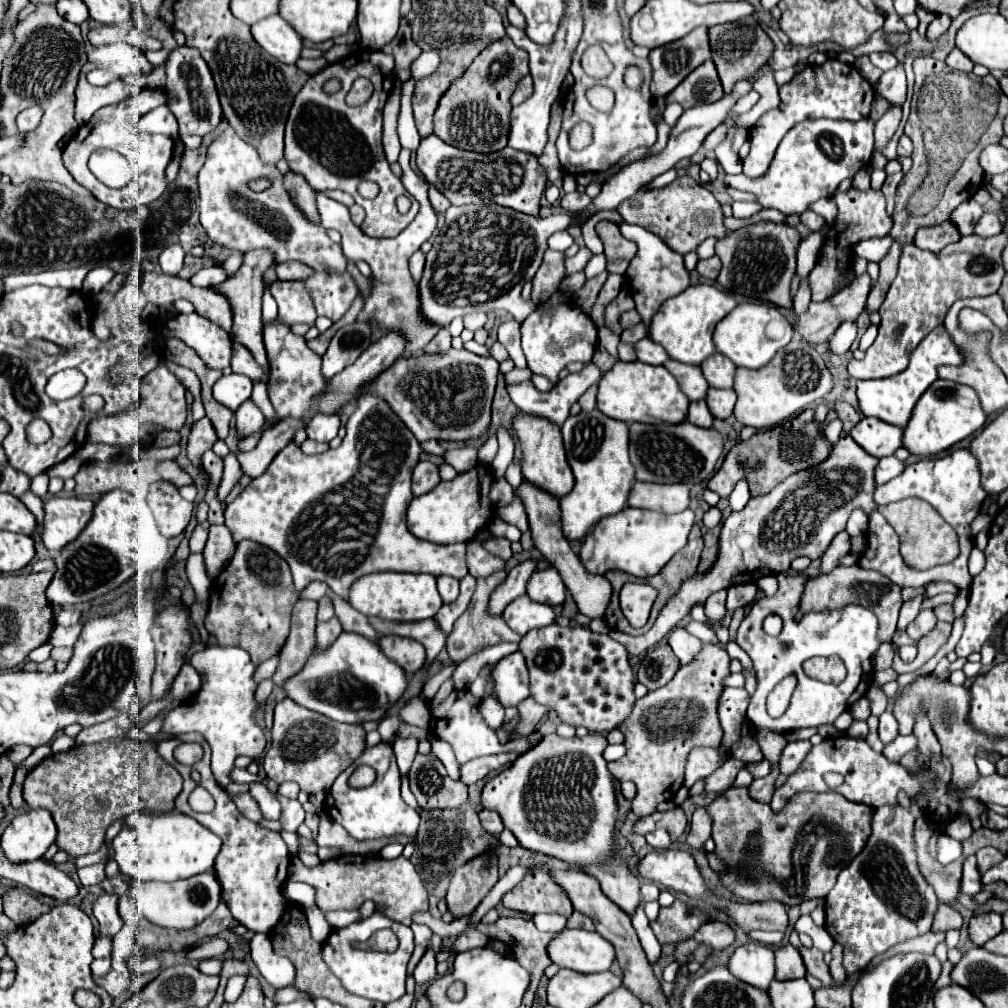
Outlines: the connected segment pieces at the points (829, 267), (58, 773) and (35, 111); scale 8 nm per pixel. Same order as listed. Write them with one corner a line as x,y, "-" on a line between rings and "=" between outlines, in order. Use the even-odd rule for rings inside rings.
849,187
849,191
845,191
845,193
837,191
833,195
833,199
839,207
837,221
829,229
819,263
807,275
807,283
811,287
811,301
825,301
827,299
829,291
835,287
835,281
841,279
841,275
847,271
847,263
851,263
855,243
869,239
869,237
885,237
891,229
891,217
885,211
885,197
881,191
875,191
875,189
861,191
861,189
=
113,739
105,743
95,745
79,745
63,753
53,753
51,757
43,759
25,779
23,785
23,799
29,809
47,809
57,825
57,845
59,849
67,851
69,857
79,857
87,853
95,853
105,839
107,827
127,817
133,811
149,809
149,811
173,811
175,797
181,793
183,779
167,765
155,751
155,745
151,741
141,743
133,739
=
29,107
17,115
17,127
21,131
33,131
41,121
41,107

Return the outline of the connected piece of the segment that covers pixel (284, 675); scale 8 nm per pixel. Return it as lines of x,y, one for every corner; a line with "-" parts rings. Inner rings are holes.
299,599
293,607
291,633
285,647
281,649
281,659
275,675
271,677
275,685
283,685
293,673
301,671
311,649
315,647
315,625
317,625
317,603

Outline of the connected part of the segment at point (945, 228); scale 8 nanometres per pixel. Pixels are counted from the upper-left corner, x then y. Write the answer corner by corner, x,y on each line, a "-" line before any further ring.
945,221
943,225
935,229
919,229
915,235
915,245
925,251
939,251
949,243
955,243
961,235
957,235
957,229
953,229
951,221

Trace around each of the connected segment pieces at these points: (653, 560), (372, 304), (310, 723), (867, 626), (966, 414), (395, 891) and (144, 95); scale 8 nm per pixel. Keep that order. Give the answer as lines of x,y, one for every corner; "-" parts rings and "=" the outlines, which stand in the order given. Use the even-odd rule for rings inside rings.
625,507
621,513
615,513
613,517
603,517
591,529
591,533
581,543
579,559
583,567
595,575
603,575
609,569
627,571
629,575
635,575
635,577
657,575
667,565
667,561
679,549
685,547
687,535
693,523
695,523
695,515
691,509
665,515
659,511
=
403,149
401,155
399,155
399,165
403,169
403,185
405,189
419,201
419,213
417,217
409,223
407,229
403,229
397,237
393,239
371,239
367,237
349,217
349,209
325,195
317,195
317,209
319,209
319,215
321,215
321,225
323,227
333,227
341,233
341,247
343,247
343,255
351,261
365,261
371,271
373,271
373,277
375,281
371,281
371,295
365,297
365,307
361,311
361,315
357,317
359,321
369,321
369,319
375,319
379,321
379,325
387,327
387,329
405,329
407,337
409,337
409,345
403,353
403,357
411,357
415,353
421,353
423,347
435,337
435,333
439,331
437,327
429,325
427,321
423,321
423,317
419,315
419,289
417,285
413,283
411,279
411,273
409,273
409,257
420,249
421,245
425,241
429,240
429,237
433,235
435,227
437,227
437,215
427,199
427,189
429,189
429,183
421,177
417,177
417,173
409,167
409,155
411,151
=
289,699
275,705
271,729
271,747
265,753
263,769
275,783
295,781
301,791
327,793
333,781
365,751
365,731
361,725
337,723
325,715
313,713
=
779,573
777,593
773,597
761,597
753,603
749,615
743,619
737,631
737,645
753,659
757,671
757,691
751,697
747,717
755,727
773,729
777,733
787,733
801,727
821,727
833,723
853,701
861,699
873,677
873,653
879,647
877,641
877,617
873,611
861,605
845,605
841,609
831,611
799,611
799,599
803,595
803,587
809,581
807,575
789,575
-
769,613
777,613
783,617
783,631
777,637
771,637
763,631
763,619
-
813,655
839,655
847,667
847,677
841,685
825,685
817,679
811,679
803,673
801,663
-
787,675
797,677
797,687
793,691
791,703
787,711
779,719
771,719
765,701
771,689
785,679
=
937,379
917,401
913,415
909,423
905,425
903,433
903,447
919,457
935,455
939,451
949,449
957,441
973,435
977,429
983,427
985,423
985,413
979,409
981,405
977,403
977,397
973,389
967,385
957,385
953,381
=
341,855
339,859
323,861
321,865
309,869
297,857
291,859
289,881
303,881
315,887
315,903
323,913
339,911
339,909
359,909
365,901
373,901
379,913
387,915
391,921
411,925
411,917
415,911
427,911
427,891
411,865
403,855
387,861
363,855
=
143,89
137,95
131,95
127,99
123,99
121,103
115,105
107,105
101,107
99,111
95,111
95,115
91,117
89,123
85,123
75,135
73,139
65,145
65,153
63,153
63,161
67,171
73,175
73,179
87,187
91,191
91,195
95,199
99,199
101,203
115,207
115,209
135,209
139,205
149,205
153,203
167,187
167,179
165,179
165,167
173,157
173,139
169,139
167,135
149,135
149,133
141,133
137,129
139,117
143,117
145,113
149,113
151,109
163,105
169,101
169,93
163,89
-
101,147
109,147
115,149
117,153
121,153
125,159
129,159
131,169
133,169
133,179
129,185
125,185
123,189
111,189
107,185
103,185
87,167
87,159
95,149

